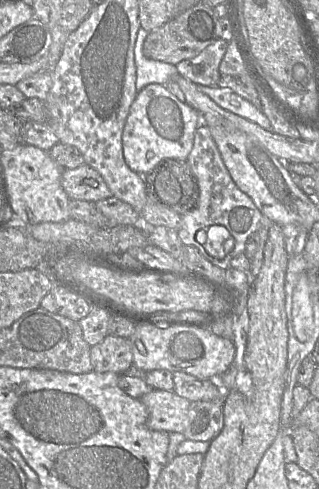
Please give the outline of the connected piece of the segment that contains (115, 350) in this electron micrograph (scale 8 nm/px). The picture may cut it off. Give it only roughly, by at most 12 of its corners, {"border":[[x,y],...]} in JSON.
{"border":[[107,335],[90,348],[93,371],[125,374],[129,338]]}

